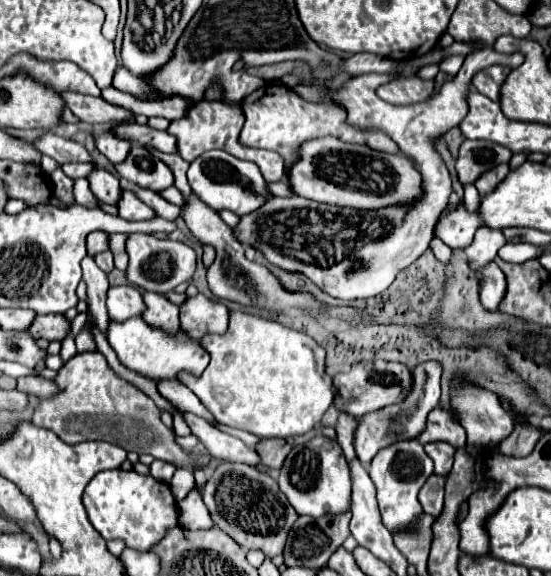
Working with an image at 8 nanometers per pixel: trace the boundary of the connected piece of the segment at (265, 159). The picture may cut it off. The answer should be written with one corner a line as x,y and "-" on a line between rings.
197,101
197,103
193,103
189,107
189,111
187,111
185,117
171,121
171,125
169,125
167,131
177,139
177,145
179,145
177,151
189,163
193,159
197,159
199,155
203,155
205,151
223,149
223,151
229,151
231,155
237,155
239,159
255,161
261,167
261,175
265,175
265,179
269,183
279,181
283,177
283,173
285,173
283,159
277,153
273,153
273,151
241,145
239,143
239,131
241,131
241,127
243,127
243,113
241,113
239,107
227,107
227,103
223,103
223,101

